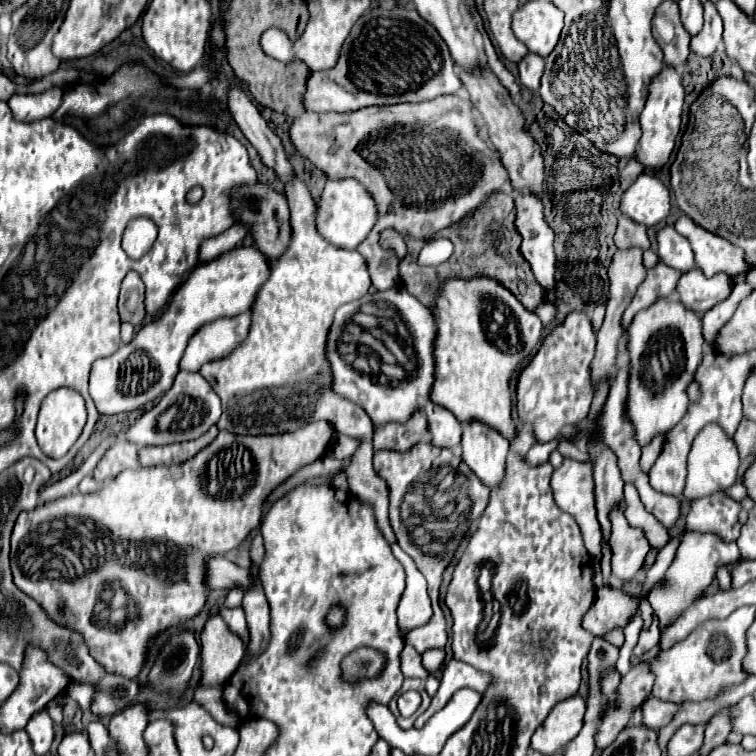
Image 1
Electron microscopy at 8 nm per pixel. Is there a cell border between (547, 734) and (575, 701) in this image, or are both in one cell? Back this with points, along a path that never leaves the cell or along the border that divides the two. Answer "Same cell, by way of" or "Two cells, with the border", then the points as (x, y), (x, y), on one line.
Same cell, by way of (561, 722)

